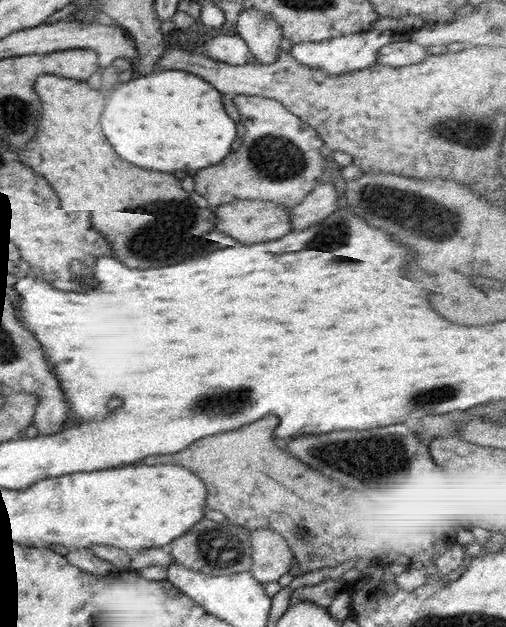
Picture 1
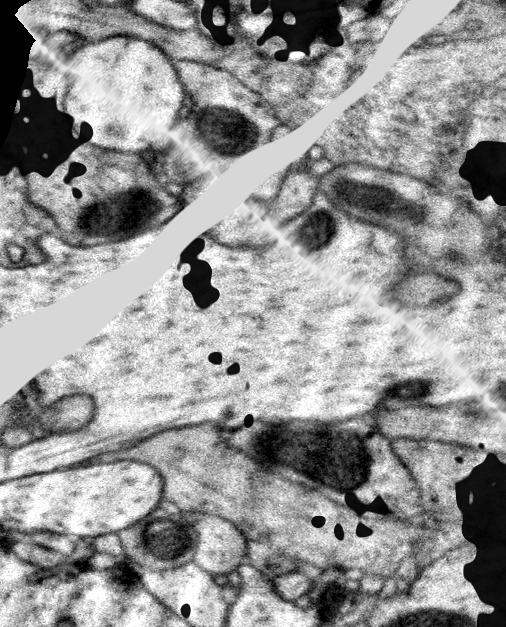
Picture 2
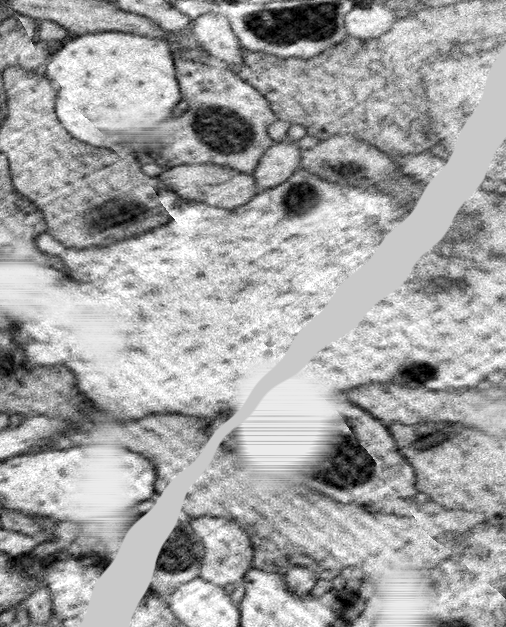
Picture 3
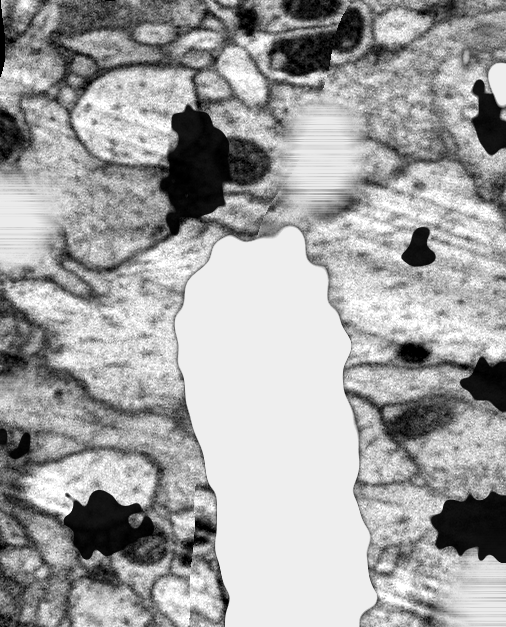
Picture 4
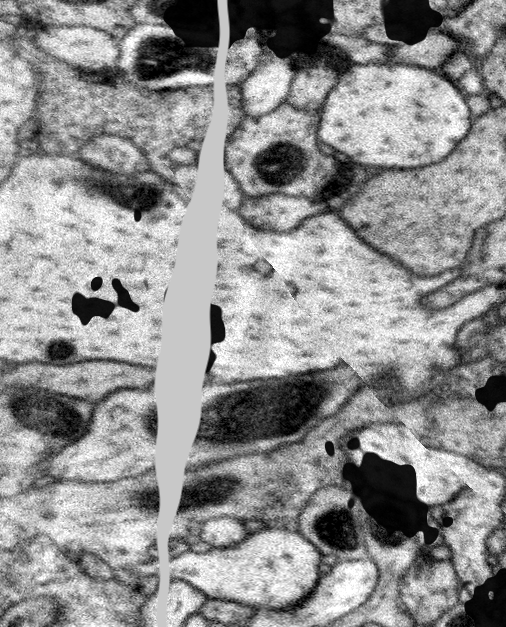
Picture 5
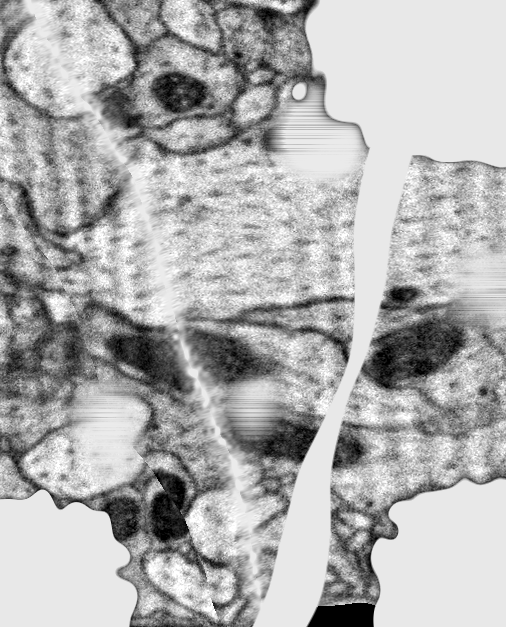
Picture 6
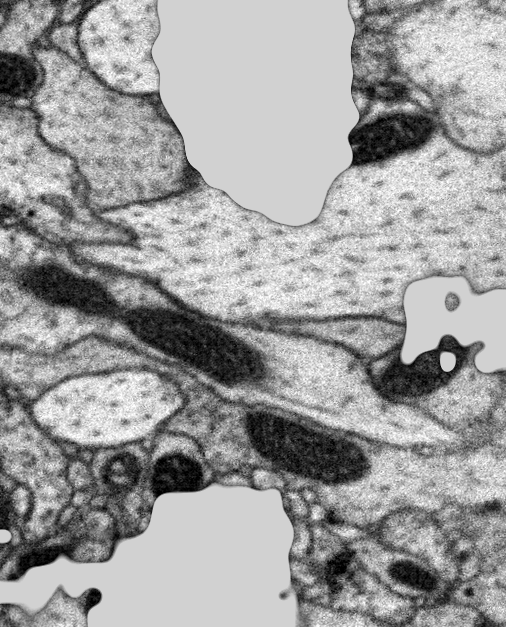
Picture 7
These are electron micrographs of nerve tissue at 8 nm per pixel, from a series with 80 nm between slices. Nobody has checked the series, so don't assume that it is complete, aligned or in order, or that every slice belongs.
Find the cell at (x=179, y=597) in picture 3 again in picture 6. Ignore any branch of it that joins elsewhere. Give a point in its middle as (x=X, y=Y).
(x=185, y=582)

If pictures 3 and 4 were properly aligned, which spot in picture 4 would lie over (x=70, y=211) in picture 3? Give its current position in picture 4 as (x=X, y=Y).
(x=86, y=232)

